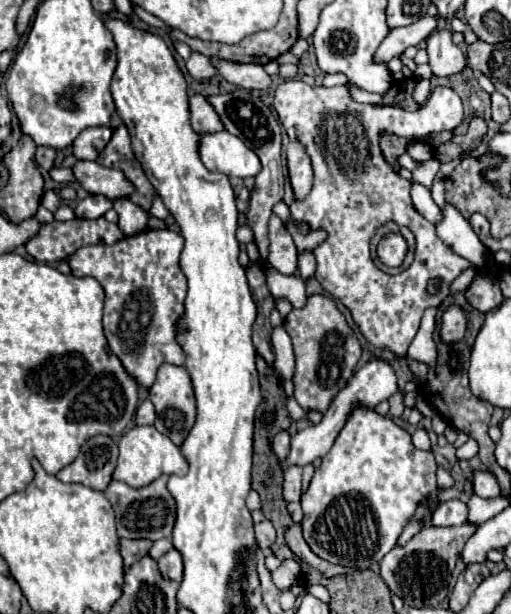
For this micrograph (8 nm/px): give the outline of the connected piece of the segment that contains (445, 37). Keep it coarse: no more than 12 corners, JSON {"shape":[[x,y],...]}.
{"shape":[[436,30],[428,40],[434,76],[454,76],[466,66],[466,54],[452,34]]}

